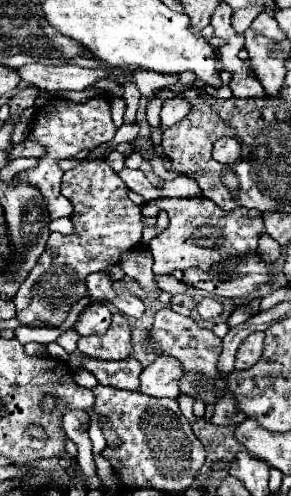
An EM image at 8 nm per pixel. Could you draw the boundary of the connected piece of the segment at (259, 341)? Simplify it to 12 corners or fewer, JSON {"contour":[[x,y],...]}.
{"contour":[[252,333],[238,349],[236,369],[258,363],[264,333]]}

